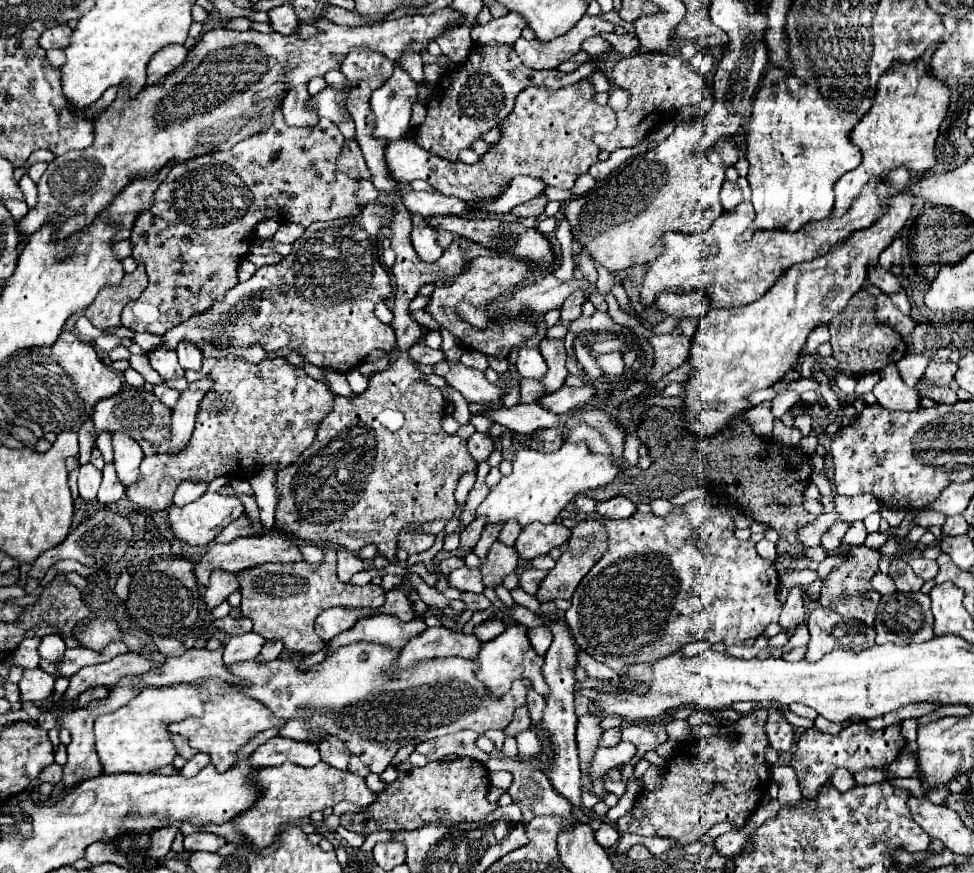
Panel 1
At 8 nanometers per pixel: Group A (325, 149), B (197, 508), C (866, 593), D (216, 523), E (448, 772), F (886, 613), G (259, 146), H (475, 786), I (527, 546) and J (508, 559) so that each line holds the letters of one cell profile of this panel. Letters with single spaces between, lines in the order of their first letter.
A G
B D
C
E H
F
I
J

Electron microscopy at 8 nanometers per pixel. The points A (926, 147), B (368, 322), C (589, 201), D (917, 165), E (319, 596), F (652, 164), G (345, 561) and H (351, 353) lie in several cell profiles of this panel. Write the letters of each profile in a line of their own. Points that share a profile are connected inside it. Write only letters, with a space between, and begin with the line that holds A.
A D
B H
C F
E
G

